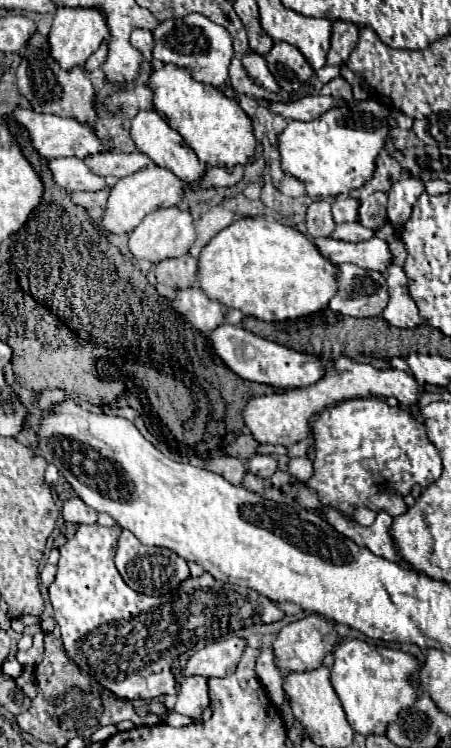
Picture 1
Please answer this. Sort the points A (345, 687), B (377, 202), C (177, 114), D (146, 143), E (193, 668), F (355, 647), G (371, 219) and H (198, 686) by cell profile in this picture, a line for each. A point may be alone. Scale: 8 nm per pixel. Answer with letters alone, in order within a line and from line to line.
A F
B G
C
D
E
H

